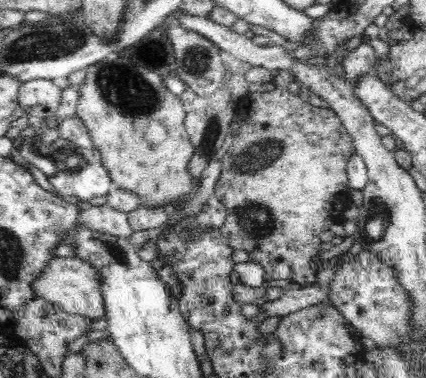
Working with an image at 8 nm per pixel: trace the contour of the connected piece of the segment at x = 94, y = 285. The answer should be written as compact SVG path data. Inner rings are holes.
M55 257L36 281L32 282L36 294L51 302L61 311L80 314L85 318L97 318L105 314L104 297L101 292L100 271L92 266L88 259L73 257Z

